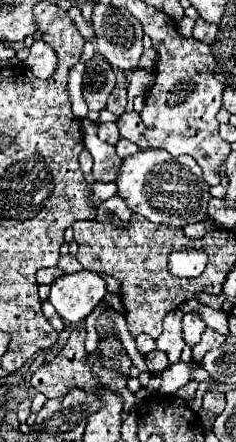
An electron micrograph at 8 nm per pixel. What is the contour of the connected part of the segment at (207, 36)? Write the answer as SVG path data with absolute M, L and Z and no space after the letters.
M201 17L197 19L197 23L195 23L195 27L193 27L193 37L195 37L197 41L203 41L203 43L207 43L207 45L213 45L215 33L217 33L217 25L211 25L211 23L203 21Z

